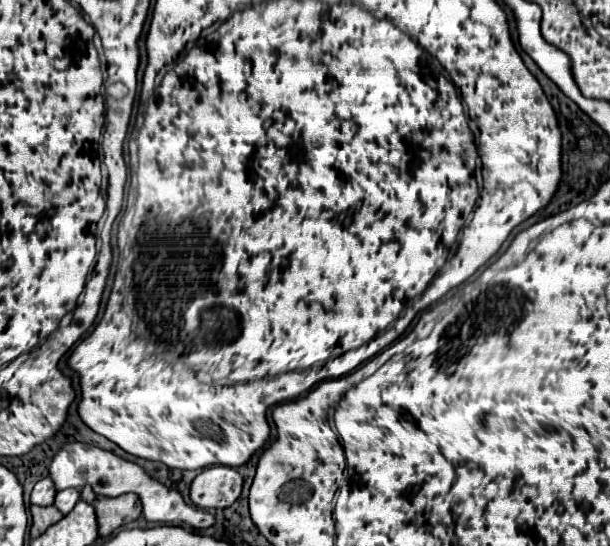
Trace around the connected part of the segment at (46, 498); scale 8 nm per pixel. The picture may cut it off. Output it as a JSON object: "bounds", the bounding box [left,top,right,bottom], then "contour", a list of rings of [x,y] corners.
{"bounds":[31,477,57,505],"contour":[[[45,477],[45,479],[41,479],[33,487],[33,491],[31,491],[31,503],[33,505],[53,505],[55,495],[57,495],[57,489],[55,489],[53,481],[49,477]]]}

